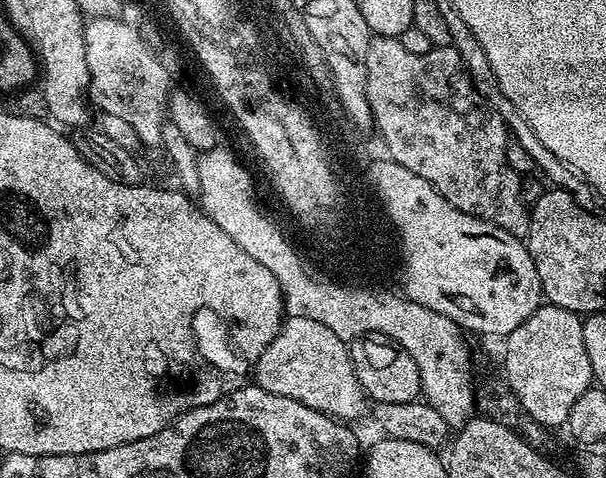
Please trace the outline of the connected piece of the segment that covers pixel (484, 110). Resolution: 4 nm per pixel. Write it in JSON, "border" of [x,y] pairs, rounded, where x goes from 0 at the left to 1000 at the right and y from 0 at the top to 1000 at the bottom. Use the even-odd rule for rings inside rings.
{"border":[[[614,73],[606,140],[606,211],[624,282],[640,301],[642,328],[668,356],[695,364],[754,439],[794,456],[840,490],[868,496],[876,456],[871,429],[863,429],[863,385],[856,362],[840,347],[837,297],[840,270],[822,238],[794,207],[777,157],[764,136],[761,113],[749,96],[708,105],[708,113],[675,113],[650,75]]]}

